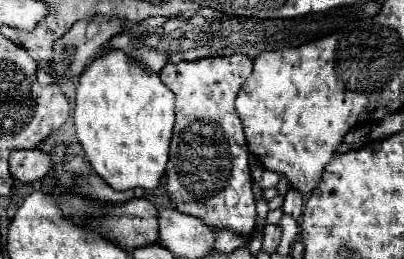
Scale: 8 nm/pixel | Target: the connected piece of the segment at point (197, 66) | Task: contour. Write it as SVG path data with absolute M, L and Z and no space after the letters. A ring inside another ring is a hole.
M246 55L204 57L196 61L168 63L158 75L162 83L176 95L176 125L170 147L170 161L166 167L166 191L180 213L200 217L200 221L214 227L232 227L240 233L250 233L256 221L252 177L248 167L248 145L242 131L242 121L236 113L234 99L252 73L252 59Z

